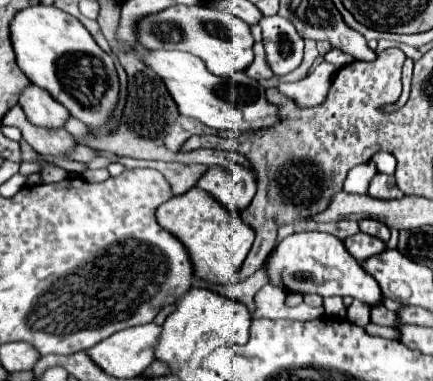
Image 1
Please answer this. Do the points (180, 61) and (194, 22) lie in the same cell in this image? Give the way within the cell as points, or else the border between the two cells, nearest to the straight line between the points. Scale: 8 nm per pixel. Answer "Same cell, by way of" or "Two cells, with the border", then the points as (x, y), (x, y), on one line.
Two cells, with the border (146, 49), (186, 51), (200, 57), (205, 62), (206, 68), (213, 75), (218, 75), (219, 77), (234, 77), (237, 73), (245, 72)

